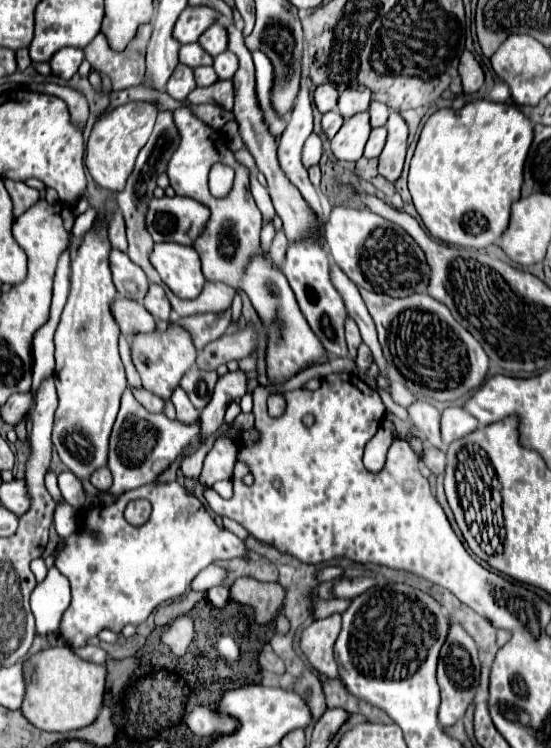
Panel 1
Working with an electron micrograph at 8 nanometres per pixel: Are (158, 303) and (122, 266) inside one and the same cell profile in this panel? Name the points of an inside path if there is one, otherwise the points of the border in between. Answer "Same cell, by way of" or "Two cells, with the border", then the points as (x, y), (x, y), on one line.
Two cells, with the border (143, 303), (146, 294), (149, 292), (149, 287), (151, 286), (151, 283)

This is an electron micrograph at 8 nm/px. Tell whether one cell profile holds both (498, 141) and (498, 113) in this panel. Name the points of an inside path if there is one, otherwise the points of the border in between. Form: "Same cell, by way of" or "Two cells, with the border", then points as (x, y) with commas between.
Same cell, by way of (496, 127)

